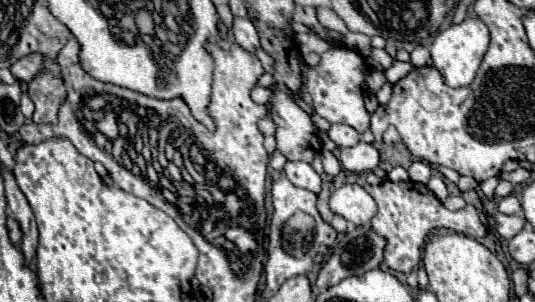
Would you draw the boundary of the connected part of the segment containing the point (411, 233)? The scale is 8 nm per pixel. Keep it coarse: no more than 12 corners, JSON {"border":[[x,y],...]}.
{"border":[[382,181],[372,229],[384,263],[410,273],[432,229],[480,239],[474,205],[448,211],[422,183]]}

